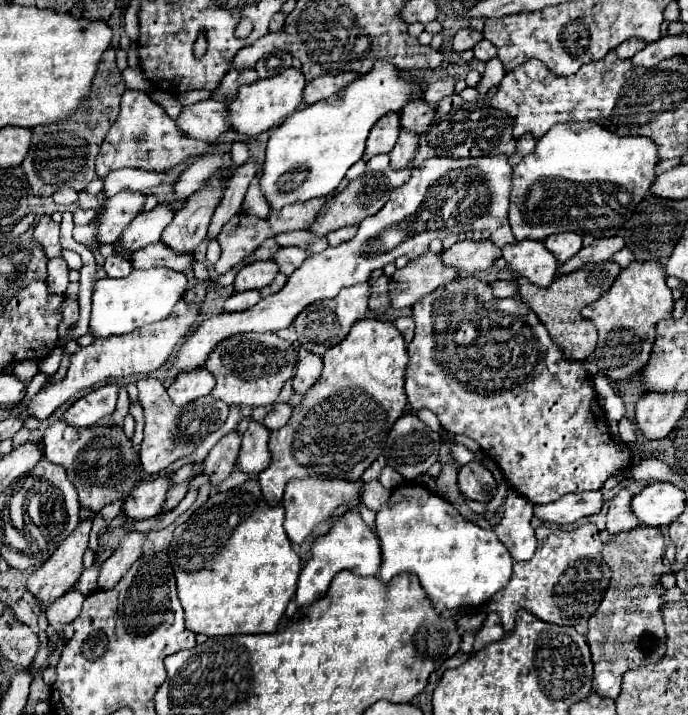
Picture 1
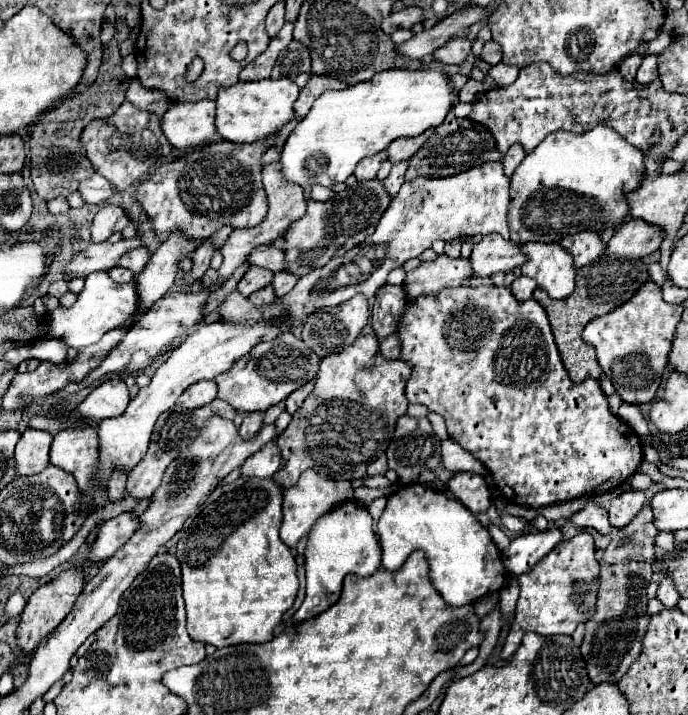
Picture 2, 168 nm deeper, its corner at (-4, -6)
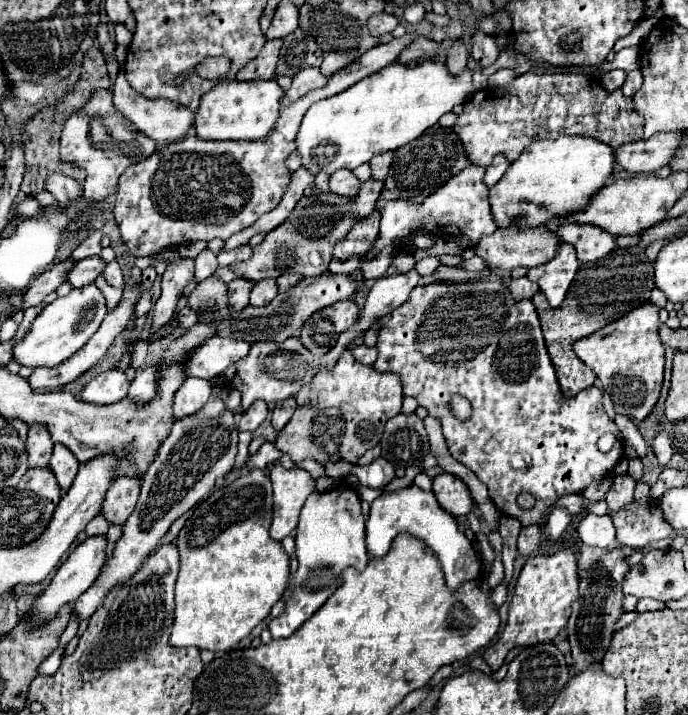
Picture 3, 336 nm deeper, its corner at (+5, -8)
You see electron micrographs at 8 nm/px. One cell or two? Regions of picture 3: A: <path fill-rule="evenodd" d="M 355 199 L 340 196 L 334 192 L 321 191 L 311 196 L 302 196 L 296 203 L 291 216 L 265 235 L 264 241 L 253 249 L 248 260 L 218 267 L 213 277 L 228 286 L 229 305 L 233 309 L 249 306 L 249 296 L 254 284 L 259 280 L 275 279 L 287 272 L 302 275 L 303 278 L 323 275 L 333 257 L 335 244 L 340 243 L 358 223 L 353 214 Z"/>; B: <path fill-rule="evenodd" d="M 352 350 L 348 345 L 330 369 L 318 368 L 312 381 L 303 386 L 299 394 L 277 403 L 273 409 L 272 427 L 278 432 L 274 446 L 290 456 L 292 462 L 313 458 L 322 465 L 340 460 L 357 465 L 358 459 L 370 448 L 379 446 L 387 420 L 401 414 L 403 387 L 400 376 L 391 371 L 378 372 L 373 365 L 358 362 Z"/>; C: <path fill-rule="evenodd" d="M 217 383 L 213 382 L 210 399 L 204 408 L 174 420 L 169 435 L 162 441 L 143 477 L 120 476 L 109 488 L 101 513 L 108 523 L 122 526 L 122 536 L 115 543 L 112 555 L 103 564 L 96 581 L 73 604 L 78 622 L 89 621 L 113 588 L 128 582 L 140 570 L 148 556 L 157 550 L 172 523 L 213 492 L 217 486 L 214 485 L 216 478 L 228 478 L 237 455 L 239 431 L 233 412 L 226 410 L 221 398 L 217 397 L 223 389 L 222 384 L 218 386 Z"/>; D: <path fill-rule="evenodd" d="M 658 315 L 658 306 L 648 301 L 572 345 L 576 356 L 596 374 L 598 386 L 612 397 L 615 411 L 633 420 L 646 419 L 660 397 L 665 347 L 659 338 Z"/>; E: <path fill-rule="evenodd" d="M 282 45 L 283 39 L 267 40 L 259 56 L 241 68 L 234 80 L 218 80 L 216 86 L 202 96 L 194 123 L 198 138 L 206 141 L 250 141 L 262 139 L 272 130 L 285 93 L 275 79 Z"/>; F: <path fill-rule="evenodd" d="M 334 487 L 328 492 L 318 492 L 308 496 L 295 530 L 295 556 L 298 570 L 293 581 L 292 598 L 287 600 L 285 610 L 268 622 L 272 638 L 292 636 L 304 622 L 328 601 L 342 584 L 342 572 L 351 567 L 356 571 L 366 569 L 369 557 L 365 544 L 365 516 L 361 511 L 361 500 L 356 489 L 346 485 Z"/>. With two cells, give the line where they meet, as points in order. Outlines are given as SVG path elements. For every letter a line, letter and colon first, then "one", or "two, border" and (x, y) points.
A: two, border (255, 282), (252, 279), (237, 276), (227, 285)
B: two, border (295, 396), (296, 407), (279, 432)
C: two, border (143, 477), (134, 509), (121, 525)
D: one
E: two, border (235, 79), (255, 79), (274, 79)
F: one

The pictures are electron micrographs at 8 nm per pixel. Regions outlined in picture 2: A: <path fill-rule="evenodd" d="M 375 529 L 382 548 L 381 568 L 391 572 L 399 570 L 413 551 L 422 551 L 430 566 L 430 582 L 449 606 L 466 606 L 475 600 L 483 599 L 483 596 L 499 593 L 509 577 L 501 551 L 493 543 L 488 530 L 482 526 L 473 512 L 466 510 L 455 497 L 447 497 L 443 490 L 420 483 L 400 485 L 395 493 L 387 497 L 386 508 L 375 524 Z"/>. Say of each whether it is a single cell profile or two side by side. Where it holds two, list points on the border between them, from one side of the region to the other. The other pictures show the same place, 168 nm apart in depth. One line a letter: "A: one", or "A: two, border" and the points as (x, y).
A: one

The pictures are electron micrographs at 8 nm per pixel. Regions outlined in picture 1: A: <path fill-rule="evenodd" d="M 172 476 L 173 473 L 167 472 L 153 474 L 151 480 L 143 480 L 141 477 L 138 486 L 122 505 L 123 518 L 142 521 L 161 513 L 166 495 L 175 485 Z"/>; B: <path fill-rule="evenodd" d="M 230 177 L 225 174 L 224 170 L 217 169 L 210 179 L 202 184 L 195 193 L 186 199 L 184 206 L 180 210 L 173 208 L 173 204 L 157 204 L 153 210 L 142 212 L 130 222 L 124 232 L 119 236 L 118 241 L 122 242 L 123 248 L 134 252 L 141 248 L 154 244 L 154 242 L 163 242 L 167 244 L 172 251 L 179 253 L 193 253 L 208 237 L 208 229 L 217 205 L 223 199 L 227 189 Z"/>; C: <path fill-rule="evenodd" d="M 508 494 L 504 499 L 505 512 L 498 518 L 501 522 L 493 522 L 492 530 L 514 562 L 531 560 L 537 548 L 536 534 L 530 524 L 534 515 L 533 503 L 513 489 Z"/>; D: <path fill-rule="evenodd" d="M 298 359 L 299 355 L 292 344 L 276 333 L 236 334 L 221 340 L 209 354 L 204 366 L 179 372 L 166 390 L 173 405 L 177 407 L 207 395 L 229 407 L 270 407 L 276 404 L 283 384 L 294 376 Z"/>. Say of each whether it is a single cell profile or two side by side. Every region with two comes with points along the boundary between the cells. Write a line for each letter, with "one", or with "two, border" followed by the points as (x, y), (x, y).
A: one
B: two, border (176, 211), (162, 230), (160, 240)
C: one
D: two, border (204, 366), (215, 381), (210, 394)

